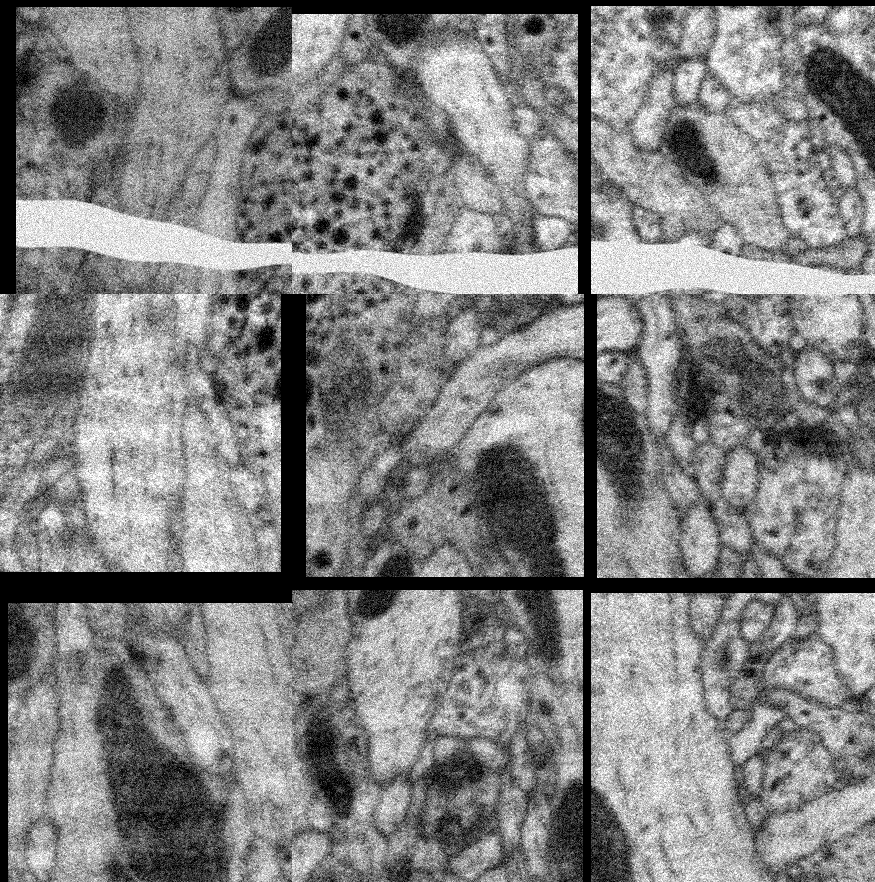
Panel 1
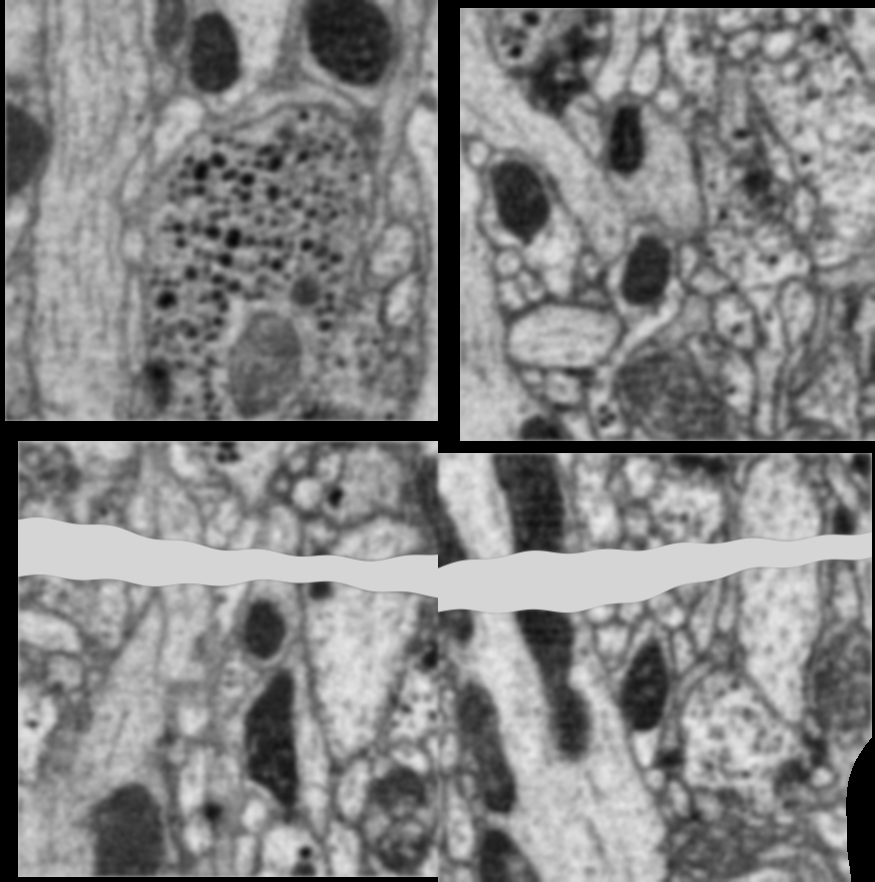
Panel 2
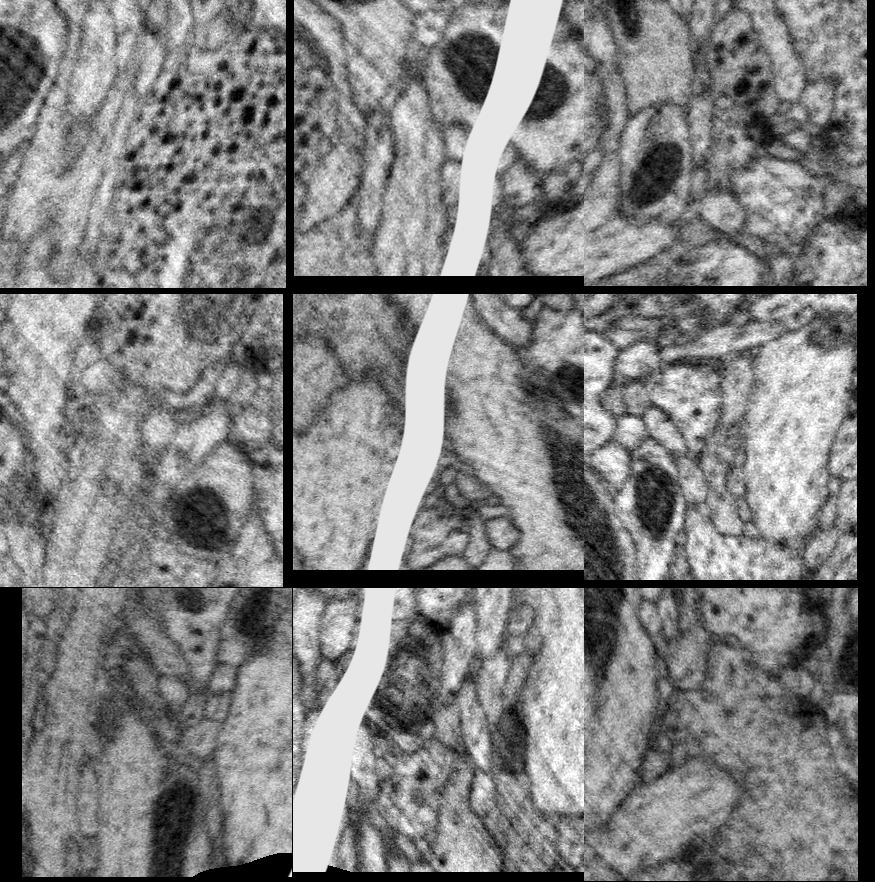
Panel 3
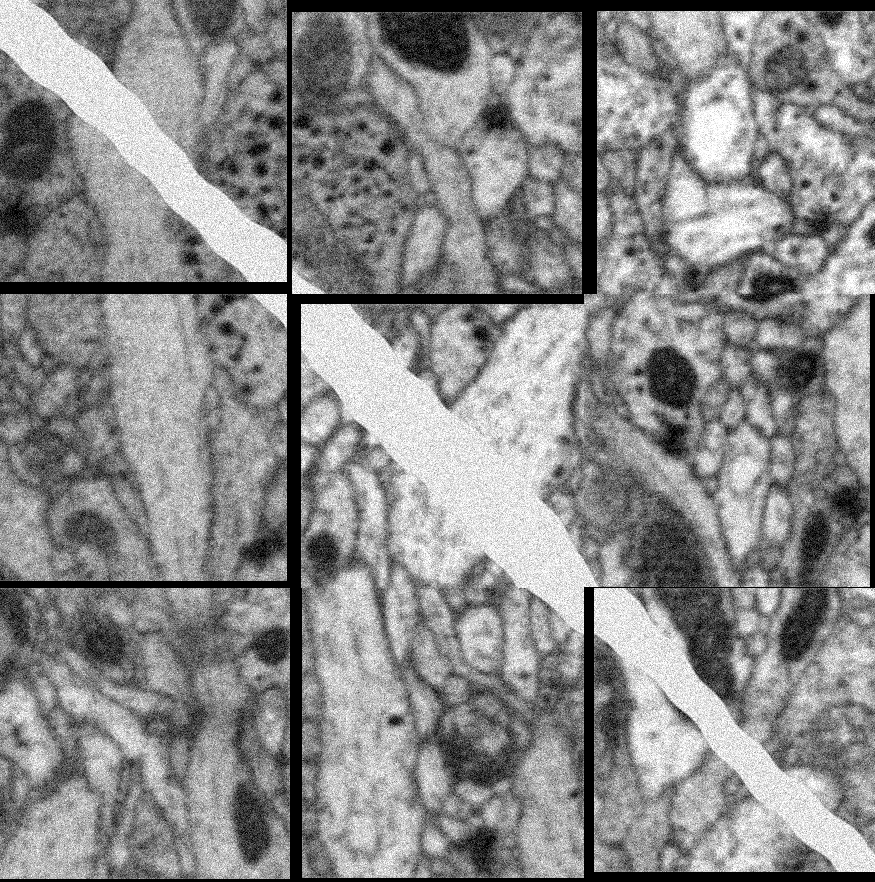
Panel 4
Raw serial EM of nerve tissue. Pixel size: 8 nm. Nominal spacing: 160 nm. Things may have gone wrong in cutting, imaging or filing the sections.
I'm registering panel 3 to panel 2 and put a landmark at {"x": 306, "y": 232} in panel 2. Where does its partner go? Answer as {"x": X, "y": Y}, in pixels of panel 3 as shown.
{"x": 267, "y": 159}

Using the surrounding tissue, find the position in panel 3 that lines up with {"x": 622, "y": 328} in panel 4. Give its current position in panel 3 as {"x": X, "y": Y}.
{"x": 521, "y": 340}

